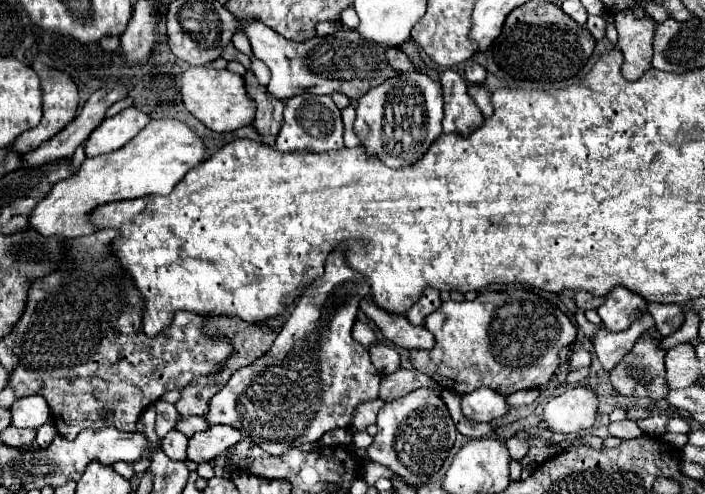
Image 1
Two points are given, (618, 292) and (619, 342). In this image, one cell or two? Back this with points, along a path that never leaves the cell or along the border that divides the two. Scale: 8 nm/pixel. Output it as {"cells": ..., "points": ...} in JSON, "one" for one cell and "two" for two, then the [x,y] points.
{"cells":"two","points":[[603,326],[609,329],[609,331],[626,331],[635,321],[638,321],[641,317],[644,317],[645,313],[648,312]]}

